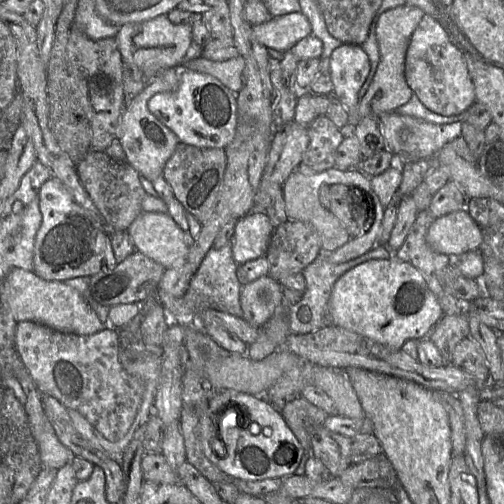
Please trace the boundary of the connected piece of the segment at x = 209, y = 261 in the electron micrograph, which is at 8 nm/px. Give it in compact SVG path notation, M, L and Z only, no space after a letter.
M228 240L221 249L212 247L205 255L195 274L192 276L188 290L182 297L173 297L157 288L158 296L166 313L172 320L181 320L196 315L200 310L210 308L243 318L243 312L240 305L242 284L239 282L236 275L237 266L238 265L232 257L231 240Z

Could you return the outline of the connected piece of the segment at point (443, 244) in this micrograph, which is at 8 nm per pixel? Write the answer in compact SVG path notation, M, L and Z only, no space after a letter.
M464 208L437 218L428 229L426 241L434 251L457 257L480 248L483 230Z

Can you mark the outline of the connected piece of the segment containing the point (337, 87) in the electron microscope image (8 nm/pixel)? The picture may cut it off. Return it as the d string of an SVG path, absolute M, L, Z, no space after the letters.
M342 43L332 52L326 67L330 71L333 94L348 110L353 127L358 122L359 91L370 71L369 56L360 44Z

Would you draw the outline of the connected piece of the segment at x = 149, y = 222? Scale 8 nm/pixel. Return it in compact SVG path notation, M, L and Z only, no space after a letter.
M143 211L128 228L136 250L165 269L183 265L190 245L169 213Z

